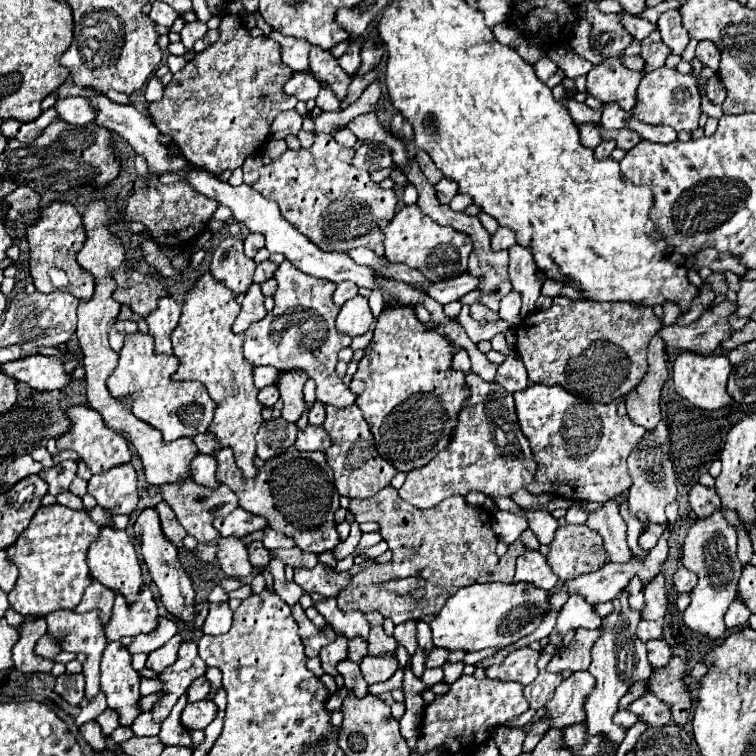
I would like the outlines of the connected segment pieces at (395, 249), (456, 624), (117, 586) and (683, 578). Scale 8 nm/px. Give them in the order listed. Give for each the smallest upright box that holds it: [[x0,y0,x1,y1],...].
[[382,206,472,282],[430,584,548,652],[88,526,144,604],[674,566,698,592]]

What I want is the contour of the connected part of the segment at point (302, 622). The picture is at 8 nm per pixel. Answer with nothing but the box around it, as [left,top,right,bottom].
[292,604,336,658]

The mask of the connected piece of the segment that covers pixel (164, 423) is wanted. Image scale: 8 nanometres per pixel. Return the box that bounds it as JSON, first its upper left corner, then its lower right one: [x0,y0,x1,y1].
[108,332,214,442]

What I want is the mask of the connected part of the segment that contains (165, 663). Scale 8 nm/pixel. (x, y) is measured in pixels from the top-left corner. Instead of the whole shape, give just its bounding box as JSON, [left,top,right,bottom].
[146,634,180,672]

